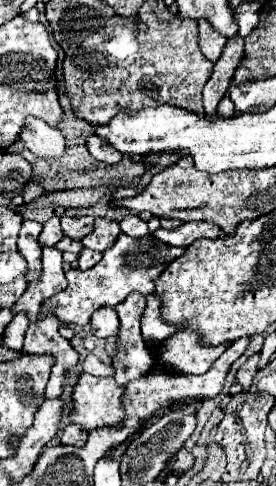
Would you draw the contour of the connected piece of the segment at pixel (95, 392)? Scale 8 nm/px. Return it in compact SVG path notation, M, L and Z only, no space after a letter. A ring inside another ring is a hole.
M82 372L72 388L72 412L70 422L82 426L88 434L102 426L122 428L124 420L124 388L118 386L112 376L92 376Z

